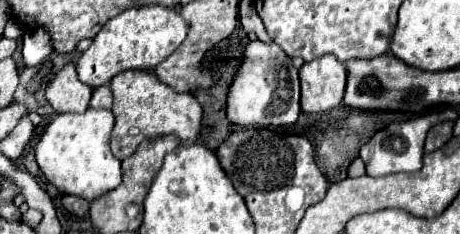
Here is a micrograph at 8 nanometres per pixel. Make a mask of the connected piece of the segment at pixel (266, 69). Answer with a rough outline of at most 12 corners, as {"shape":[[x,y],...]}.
{"shape":[[251,41],[229,121],[293,125],[299,77],[275,43]]}

